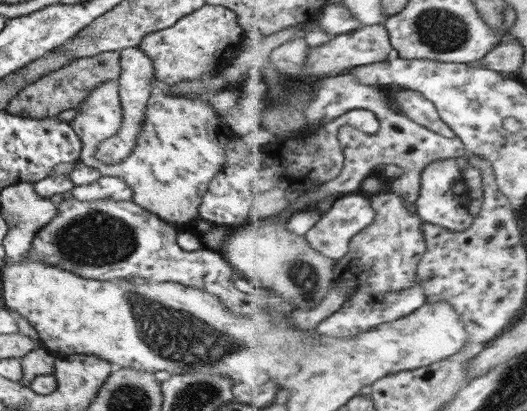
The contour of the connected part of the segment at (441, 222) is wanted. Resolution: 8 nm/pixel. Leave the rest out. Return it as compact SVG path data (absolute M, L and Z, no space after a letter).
M458 158L438 160L431 163L423 173L422 191L418 199L419 214L428 223L444 227L452 232L468 231L475 224L475 217L468 206L473 200L465 178L465 172L458 165Z

